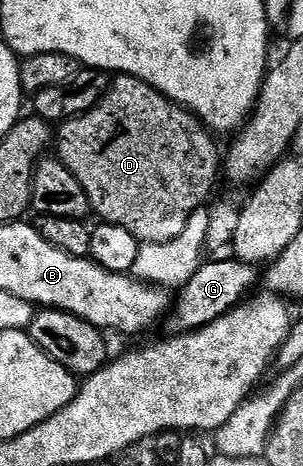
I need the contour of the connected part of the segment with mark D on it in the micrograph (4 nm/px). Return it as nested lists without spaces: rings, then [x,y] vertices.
[[[116,75],[111,78],[104,98],[91,111],[82,113],[79,117],[72,117],[59,126],[58,145],[60,141],[60,153],[58,153],[58,157],[72,172],[74,179],[78,179],[78,183],[82,185],[82,191],[88,196],[91,212],[97,213],[101,222],[122,227],[126,231],[130,231],[130,235],[134,235],[137,241],[145,245],[153,245],[154,243],[166,243],[170,239],[182,235],[190,215],[213,196],[213,194],[211,195],[212,184],[216,181],[216,169],[218,173],[221,168],[222,157],[220,153],[219,155],[216,154],[216,145],[212,142],[211,136],[213,137],[213,134],[193,114],[180,108],[170,98],[159,93],[154,87],[147,85],[145,81],[140,81],[136,77]]]

